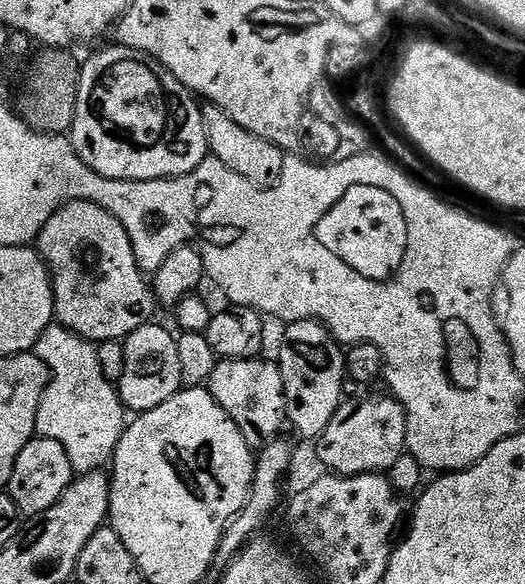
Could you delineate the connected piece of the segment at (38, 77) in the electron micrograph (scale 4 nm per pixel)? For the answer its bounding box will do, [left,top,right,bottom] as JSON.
[17,48,80,134]

